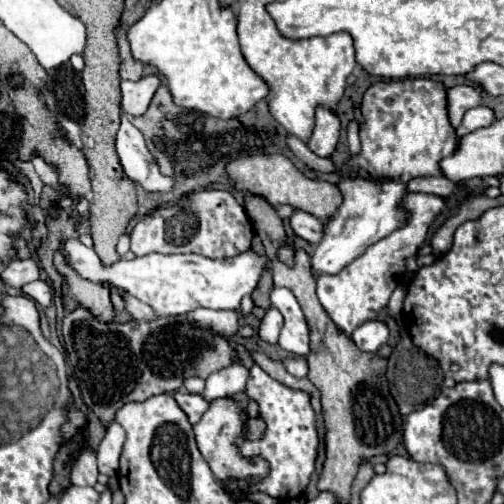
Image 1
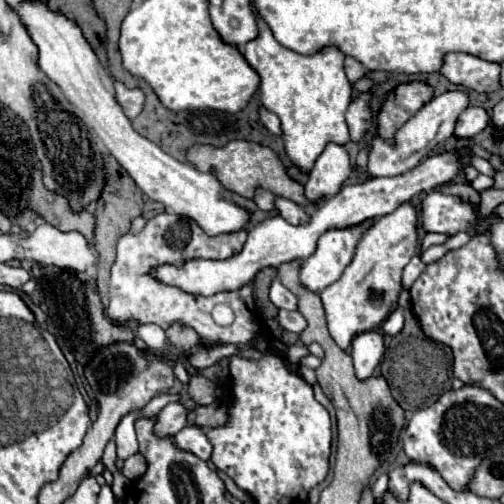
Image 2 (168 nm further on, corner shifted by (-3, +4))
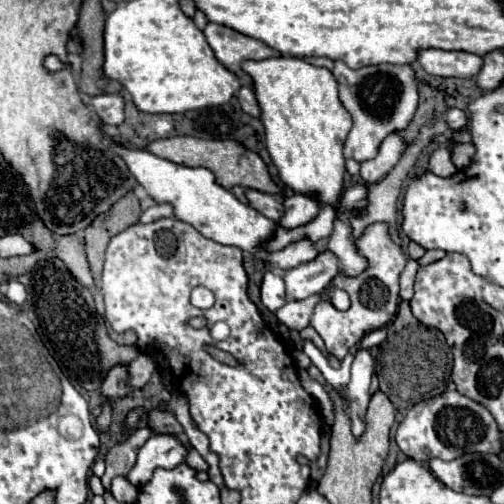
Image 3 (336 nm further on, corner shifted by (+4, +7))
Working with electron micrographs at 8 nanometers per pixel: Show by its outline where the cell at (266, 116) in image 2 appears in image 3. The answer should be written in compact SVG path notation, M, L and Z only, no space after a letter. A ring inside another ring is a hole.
M243 85L241 89L239 89L239 93L237 93L237 99L239 99L239 105L241 105L241 109L245 111L245 113L249 113L251 117L261 117L261 109L259 109L259 103L257 103L257 99L255 99L255 93L253 93L253 89L249 87L249 85Z

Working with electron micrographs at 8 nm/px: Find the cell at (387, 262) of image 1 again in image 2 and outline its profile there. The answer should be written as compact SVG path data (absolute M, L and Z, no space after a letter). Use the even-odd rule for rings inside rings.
M402 204L392 216L382 216L372 222L356 246L356 258L346 266L340 280L320 292L330 336L342 350L348 350L358 334L380 328L396 308L402 292L402 270L416 254L416 248L416 210L412 204Z

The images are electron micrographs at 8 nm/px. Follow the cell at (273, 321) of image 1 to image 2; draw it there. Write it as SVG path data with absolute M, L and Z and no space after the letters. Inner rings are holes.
M280 310L278 314L278 322L284 330L290 330L290 332L296 332L300 334L304 328L306 328L306 322L304 322L304 316L294 310L294 312L288 312L288 310Z

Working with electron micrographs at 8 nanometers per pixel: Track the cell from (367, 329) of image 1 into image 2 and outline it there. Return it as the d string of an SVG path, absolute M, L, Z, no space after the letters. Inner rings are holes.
M378 330L356 336L356 340L352 342L352 358L354 358L356 378L360 378L360 380L370 378L374 374L376 366L380 364L382 354L384 354L384 340Z

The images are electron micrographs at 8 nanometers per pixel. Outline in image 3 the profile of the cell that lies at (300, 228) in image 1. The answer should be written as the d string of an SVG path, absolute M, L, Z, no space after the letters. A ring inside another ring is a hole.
M247 189L247 199L251 203L251 207L255 207L261 215L265 215L267 219L279 221L283 217L283 203L281 199L277 199L275 195L269 193L261 193L257 189Z

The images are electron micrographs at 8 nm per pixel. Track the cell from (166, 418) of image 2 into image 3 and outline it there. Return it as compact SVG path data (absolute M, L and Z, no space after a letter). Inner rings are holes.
M139 427L131 437L127 437L123 443L119 443L119 445L115 445L111 451L109 451L109 457L105 459L105 465L107 465L107 469L105 469L105 475L101 477L101 481L103 481L103 487L107 489L107 491L111 491L111 479L115 477L115 475L127 475L129 473L129 469L135 465L135 461L137 461L137 451L141 449L141 445L149 439L149 437L153 437L155 433L153 433L153 429L151 427Z

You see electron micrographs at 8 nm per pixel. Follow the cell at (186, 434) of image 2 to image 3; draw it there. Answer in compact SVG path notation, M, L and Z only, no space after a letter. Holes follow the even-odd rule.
M155 435L139 449L137 463L129 471L127 479L133 485L145 485L157 467L173 469L185 461L187 453L187 445L183 445L177 435Z

